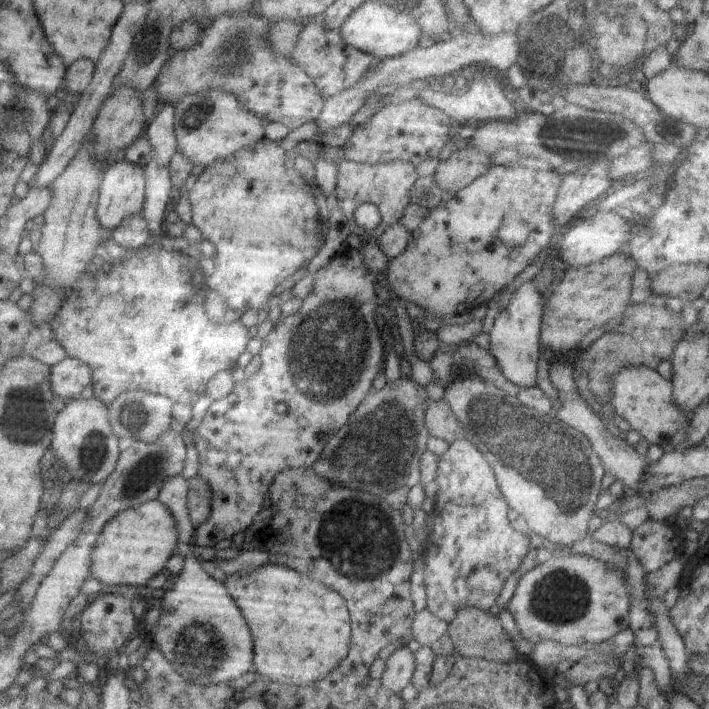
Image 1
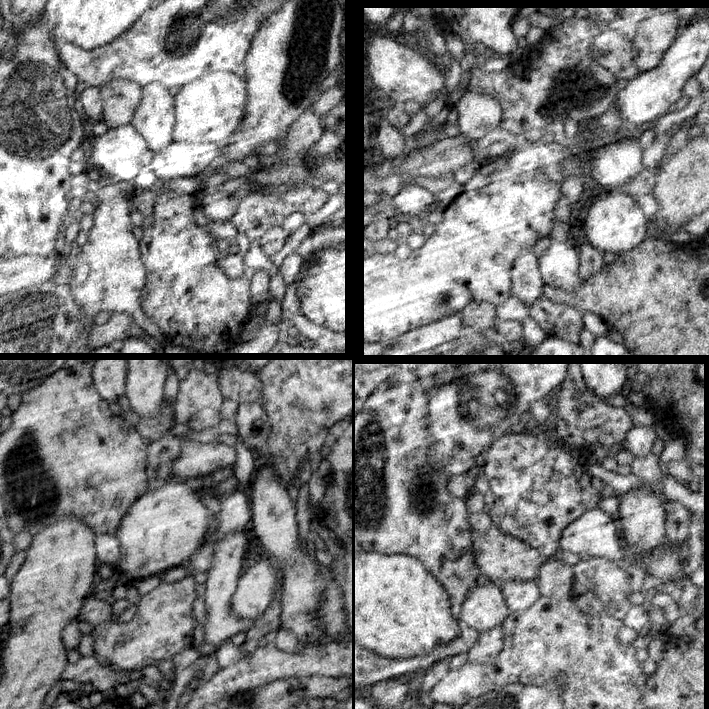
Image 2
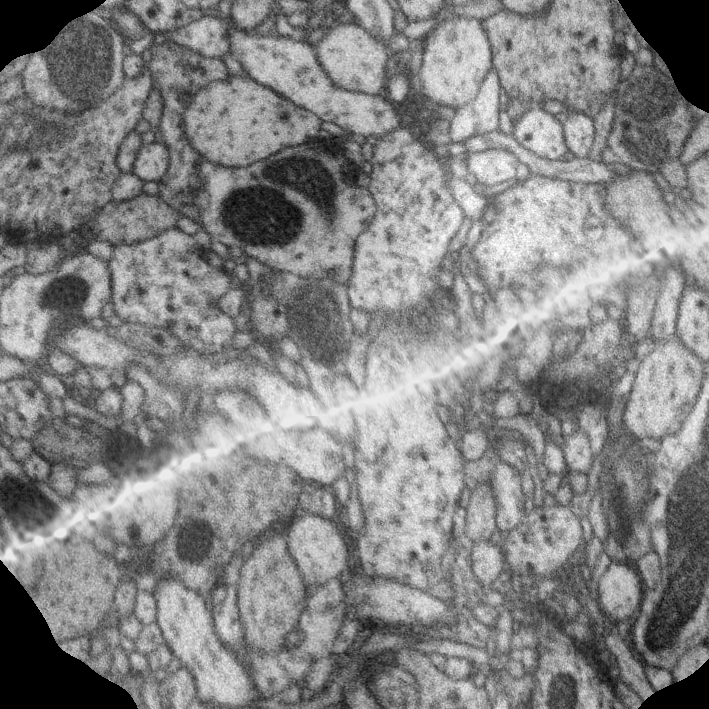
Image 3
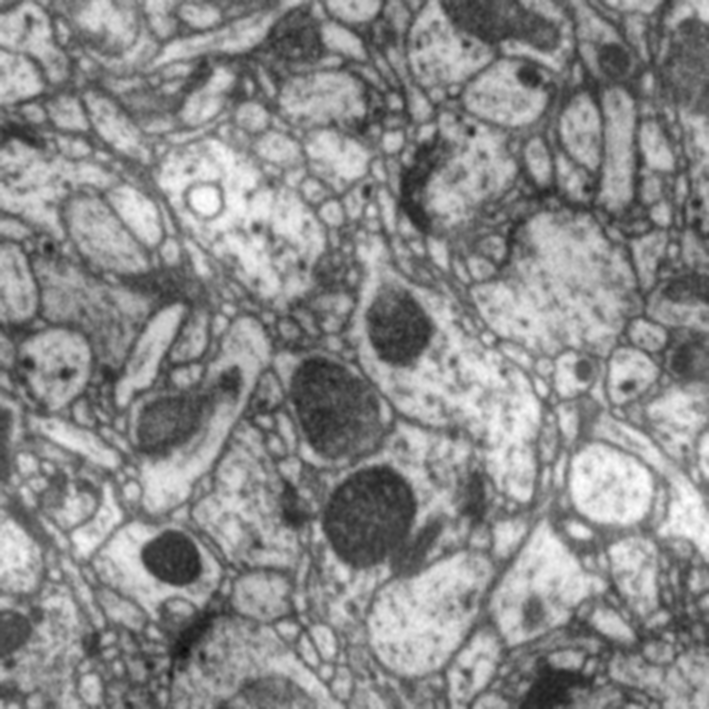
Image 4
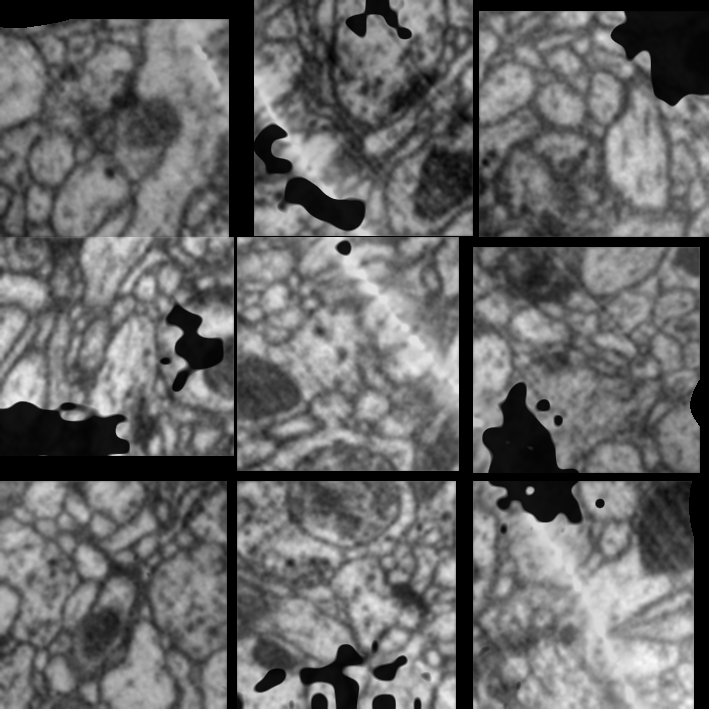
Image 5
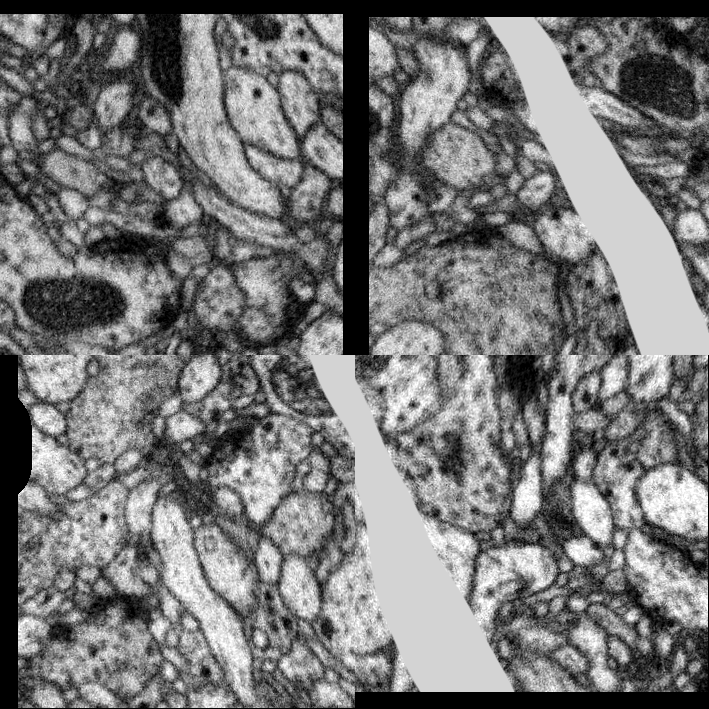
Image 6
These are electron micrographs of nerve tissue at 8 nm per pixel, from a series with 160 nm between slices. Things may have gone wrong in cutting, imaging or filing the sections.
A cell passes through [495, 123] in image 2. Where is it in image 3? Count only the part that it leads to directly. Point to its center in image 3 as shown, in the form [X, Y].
[487, 559]

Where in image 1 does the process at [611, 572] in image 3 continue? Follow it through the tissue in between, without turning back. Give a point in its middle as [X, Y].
[382, 32]

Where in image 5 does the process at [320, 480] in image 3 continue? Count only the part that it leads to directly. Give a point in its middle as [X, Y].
[407, 367]

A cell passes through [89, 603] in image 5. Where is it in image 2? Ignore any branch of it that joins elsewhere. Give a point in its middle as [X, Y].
[230, 552]

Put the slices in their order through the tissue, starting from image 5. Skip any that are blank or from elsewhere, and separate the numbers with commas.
5, 6, 2, 3, 4, 1

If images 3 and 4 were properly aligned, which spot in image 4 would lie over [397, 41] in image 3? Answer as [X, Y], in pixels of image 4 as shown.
[594, 561]

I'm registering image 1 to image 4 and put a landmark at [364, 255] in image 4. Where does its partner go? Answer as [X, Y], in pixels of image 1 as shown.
[349, 288]

